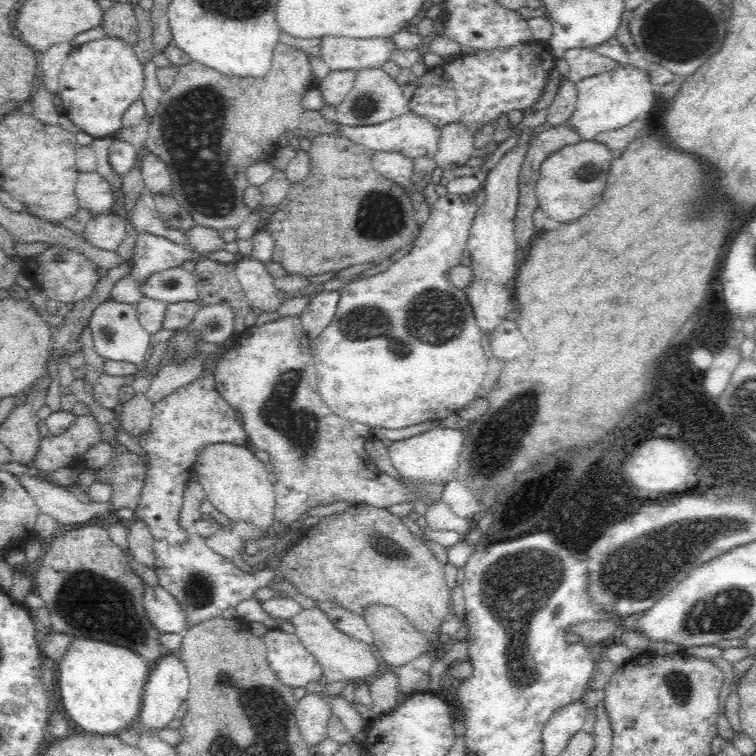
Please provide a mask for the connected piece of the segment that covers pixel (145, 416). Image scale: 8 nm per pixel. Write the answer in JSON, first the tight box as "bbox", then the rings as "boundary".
{"bbox":[118,392,154,438],"boundary":[[[136,392],[134,398],[130,398],[124,408],[122,414],[118,416],[120,426],[124,428],[124,432],[130,432],[132,436],[140,438],[142,432],[146,432],[152,426],[152,414],[154,414],[154,404],[146,392]]]}

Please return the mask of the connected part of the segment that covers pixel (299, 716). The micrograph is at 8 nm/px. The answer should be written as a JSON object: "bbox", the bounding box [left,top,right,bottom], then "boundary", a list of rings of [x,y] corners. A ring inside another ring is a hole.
{"bbox":[296,694,332,750],"boundary":[[[304,694],[296,702],[296,720],[304,742],[314,750],[314,746],[328,738],[328,718],[332,716],[330,702],[322,694]]]}

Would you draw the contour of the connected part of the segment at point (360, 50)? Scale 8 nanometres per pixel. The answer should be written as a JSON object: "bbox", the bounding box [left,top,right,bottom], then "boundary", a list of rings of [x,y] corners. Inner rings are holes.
{"bbox":[320,38,394,72],"boundary":[[[322,38],[320,56],[332,68],[332,72],[360,70],[360,68],[382,68],[394,52],[392,38]]]}

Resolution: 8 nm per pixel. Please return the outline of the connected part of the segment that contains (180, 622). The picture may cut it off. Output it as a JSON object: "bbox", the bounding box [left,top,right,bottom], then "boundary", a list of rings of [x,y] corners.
{"bbox":[144,586,188,634],"boundary":[[[146,586],[144,608],[146,616],[152,620],[154,628],[160,630],[160,634],[166,632],[182,634],[184,630],[188,630],[188,614],[180,606],[180,602],[164,588]]]}

